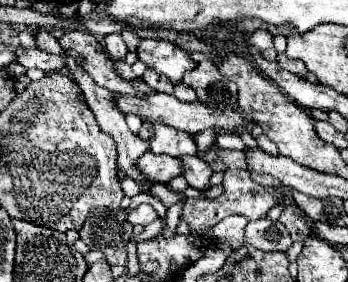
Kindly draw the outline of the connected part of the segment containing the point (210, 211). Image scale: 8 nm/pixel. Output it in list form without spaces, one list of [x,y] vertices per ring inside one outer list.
[[[225,170],[225,178],[223,178],[223,188],[225,192],[215,198],[215,200],[209,200],[209,198],[187,198],[187,202],[183,202],[183,210],[181,210],[181,216],[185,216],[189,228],[193,232],[199,232],[199,230],[209,230],[213,228],[217,222],[221,222],[223,218],[231,216],[231,214],[241,214],[248,220],[259,220],[265,218],[265,214],[275,206],[275,198],[273,198],[273,192],[275,188],[265,188],[261,184],[255,184],[251,180],[251,176],[247,174],[247,170]]]

